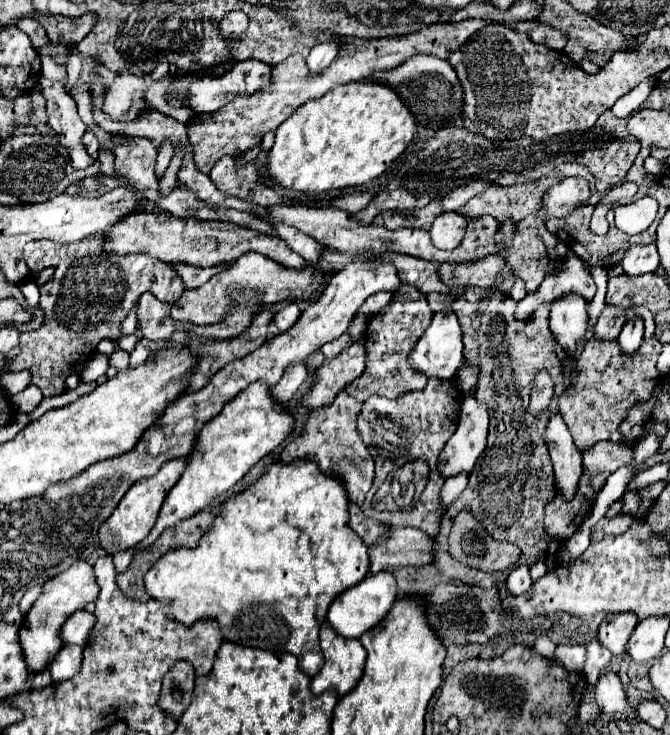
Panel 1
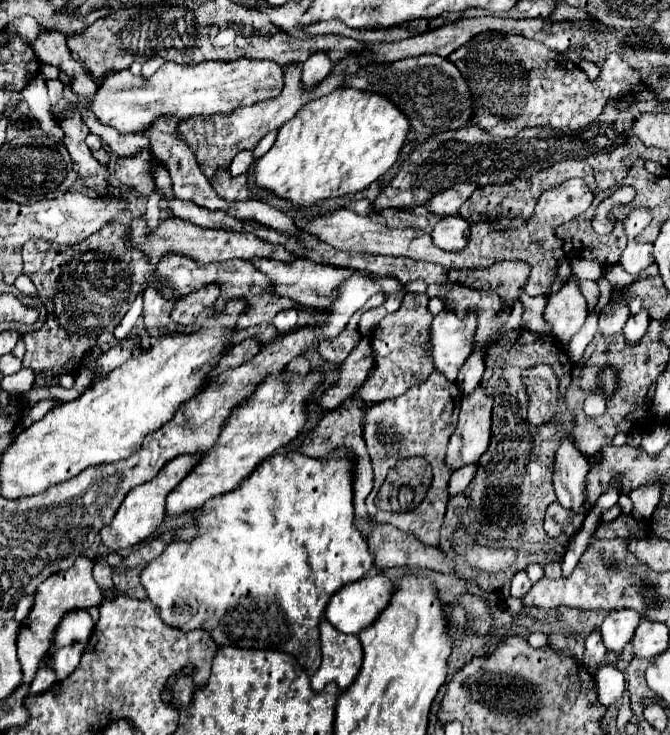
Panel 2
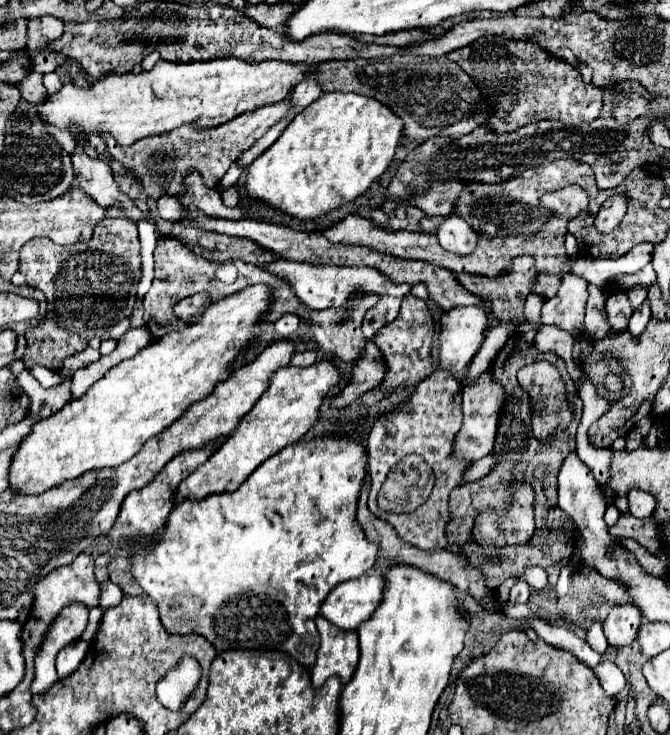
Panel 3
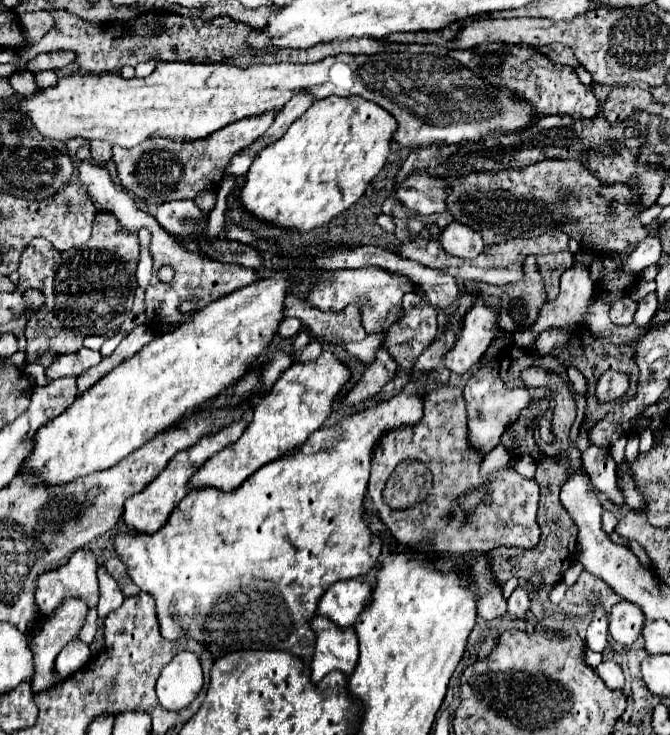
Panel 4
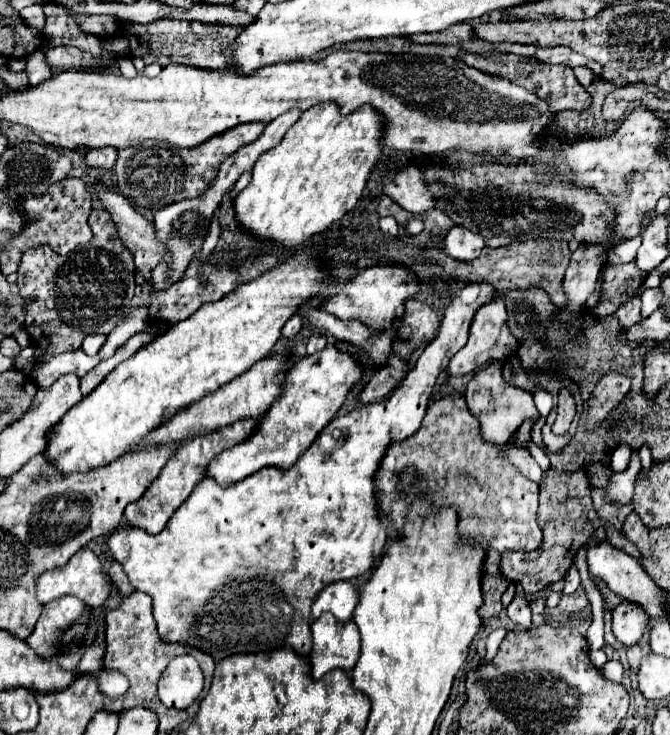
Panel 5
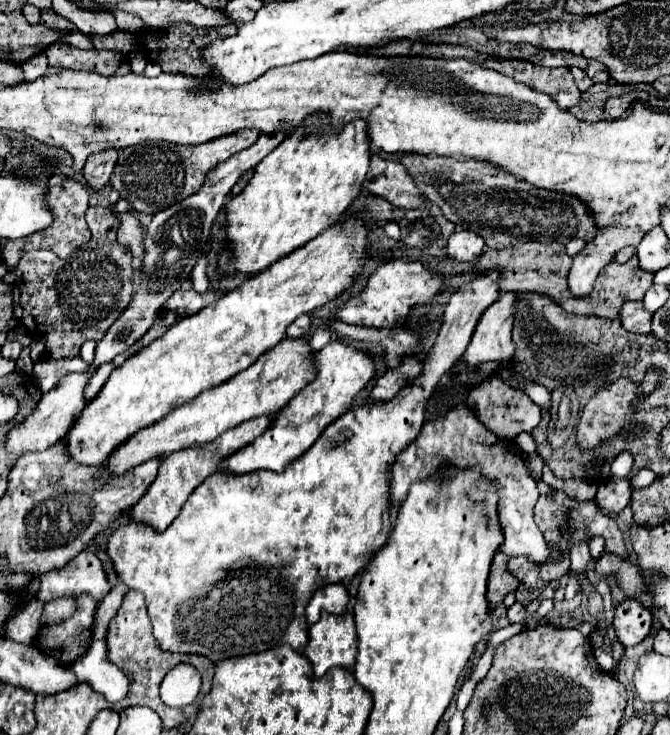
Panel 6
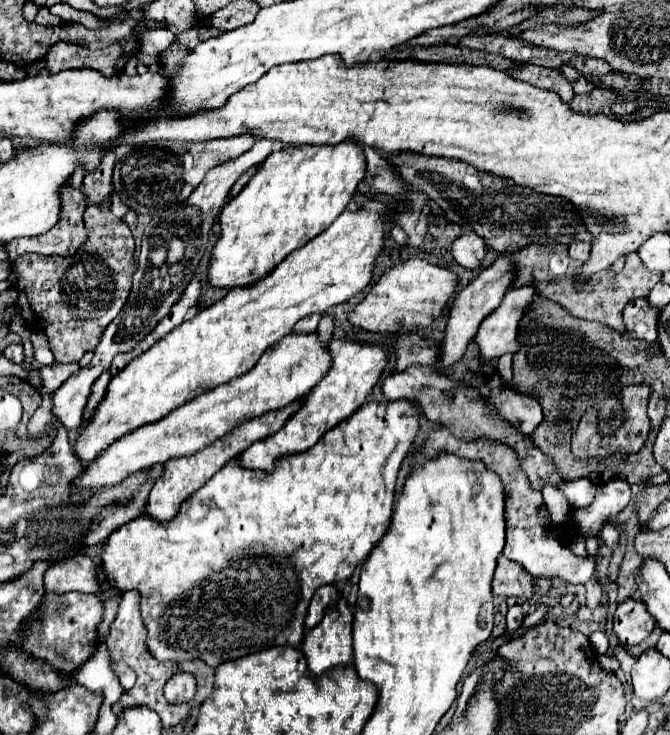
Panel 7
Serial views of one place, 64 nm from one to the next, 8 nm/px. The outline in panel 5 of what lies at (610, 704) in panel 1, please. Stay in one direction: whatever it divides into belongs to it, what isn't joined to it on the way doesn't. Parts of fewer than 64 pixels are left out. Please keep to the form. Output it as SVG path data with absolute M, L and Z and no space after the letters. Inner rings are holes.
M610 660L604 668L602 668L602 674L606 680L610 682L620 682L622 680L622 664L618 660Z

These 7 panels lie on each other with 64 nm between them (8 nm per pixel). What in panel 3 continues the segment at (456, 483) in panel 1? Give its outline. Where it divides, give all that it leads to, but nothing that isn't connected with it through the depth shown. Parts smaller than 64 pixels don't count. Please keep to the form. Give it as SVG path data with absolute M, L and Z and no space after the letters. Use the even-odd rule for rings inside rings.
M487 455L472 463L465 474L466 482L472 482L487 476L498 463L496 456Z

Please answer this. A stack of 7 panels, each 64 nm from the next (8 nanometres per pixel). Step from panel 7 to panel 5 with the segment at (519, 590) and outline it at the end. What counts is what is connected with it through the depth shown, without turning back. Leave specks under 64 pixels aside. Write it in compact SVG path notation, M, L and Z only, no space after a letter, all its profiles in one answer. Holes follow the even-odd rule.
M488 550L486 564L484 564L484 576L482 576L482 594L484 594L484 606L480 608L480 614L484 620L498 616L502 610L500 596L506 592L506 588L512 584L508 578L500 572L500 558L502 554L496 550Z

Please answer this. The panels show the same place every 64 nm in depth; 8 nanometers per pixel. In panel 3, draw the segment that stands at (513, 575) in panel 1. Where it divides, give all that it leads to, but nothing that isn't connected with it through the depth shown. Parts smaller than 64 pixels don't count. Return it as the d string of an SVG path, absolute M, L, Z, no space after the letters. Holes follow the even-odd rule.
M518 580L516 586L510 590L510 604L526 604L528 602L528 596L530 596L530 590L528 590L528 584L524 580Z

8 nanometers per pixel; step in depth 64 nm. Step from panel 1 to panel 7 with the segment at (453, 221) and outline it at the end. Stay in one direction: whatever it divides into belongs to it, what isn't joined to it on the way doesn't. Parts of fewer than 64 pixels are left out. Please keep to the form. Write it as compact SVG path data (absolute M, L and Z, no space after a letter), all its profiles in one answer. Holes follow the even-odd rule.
M466 232L452 244L452 256L462 268L480 268L486 258L486 242L476 232Z

